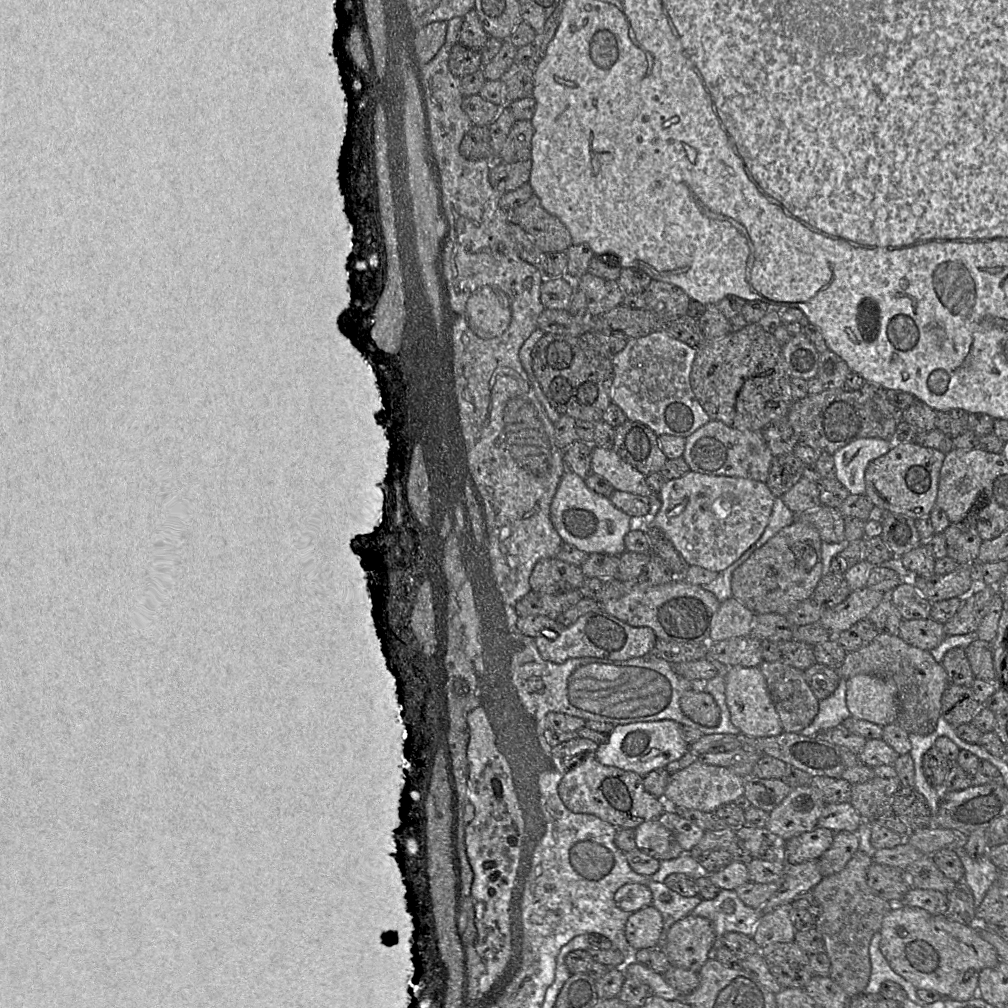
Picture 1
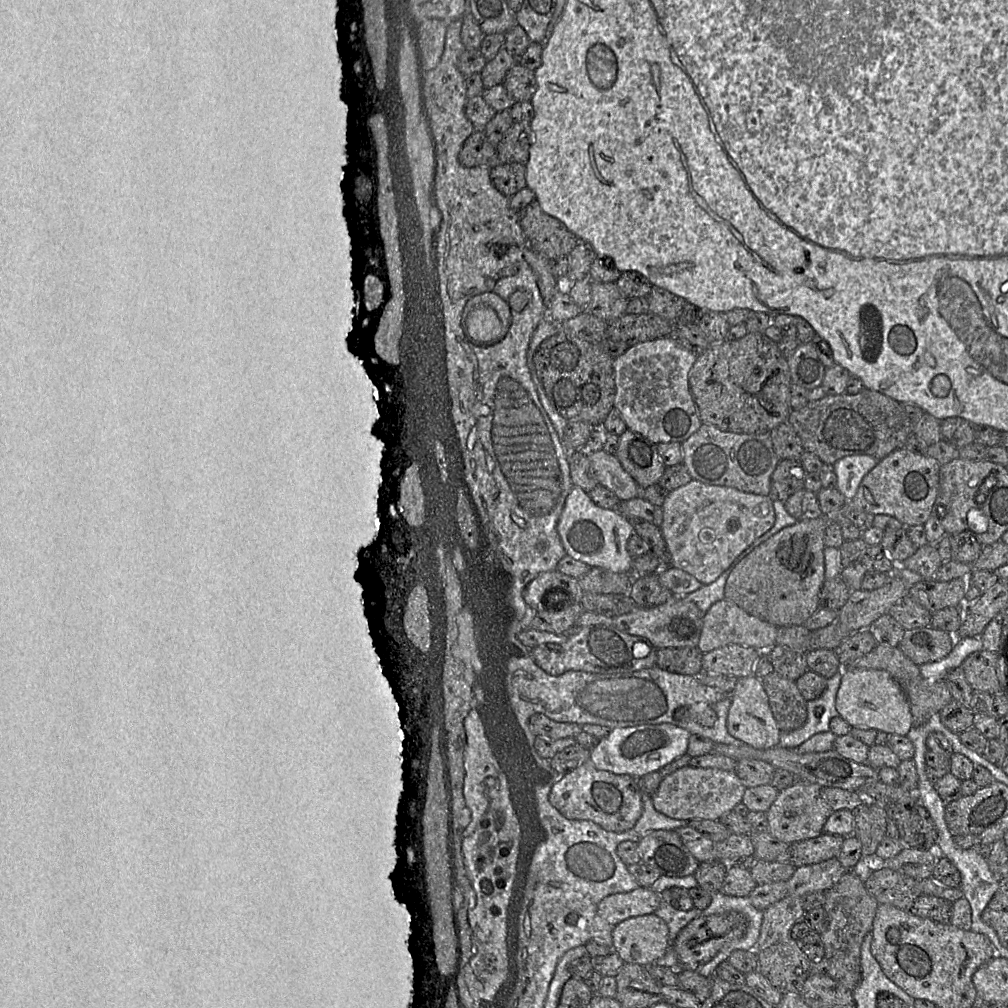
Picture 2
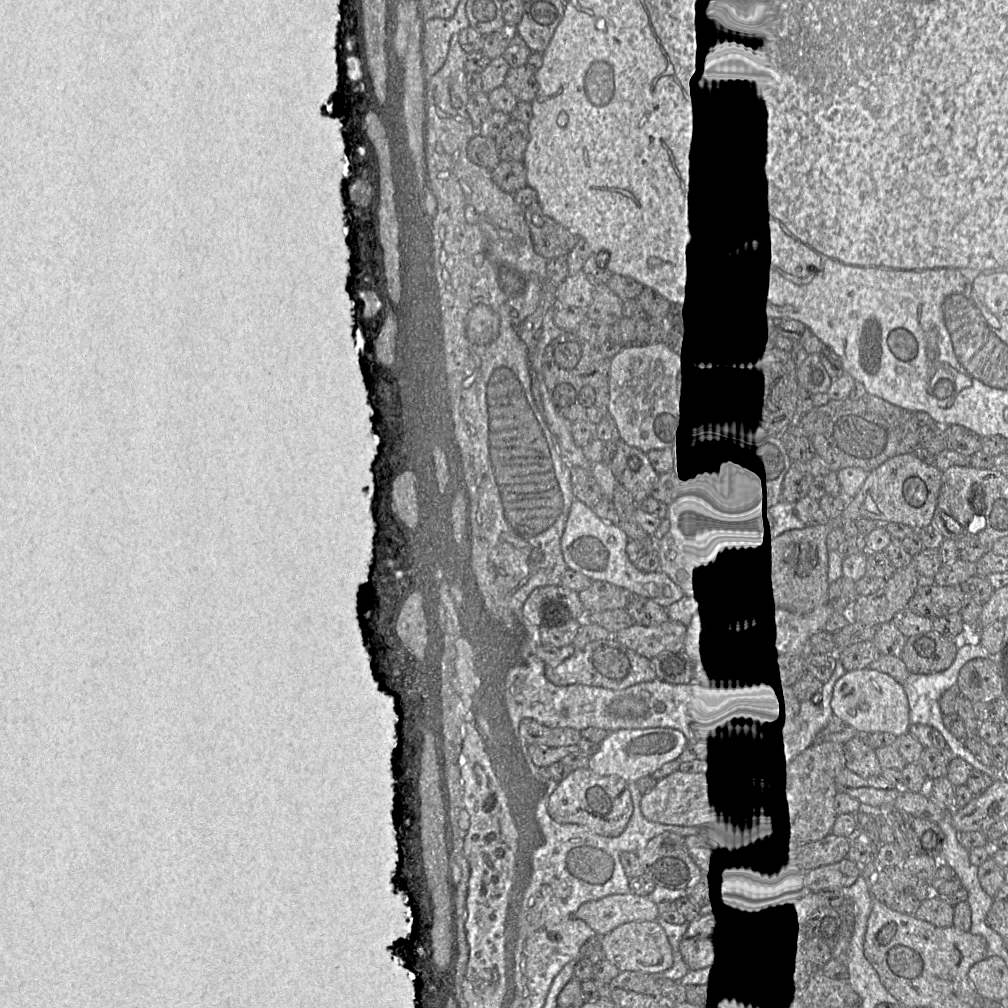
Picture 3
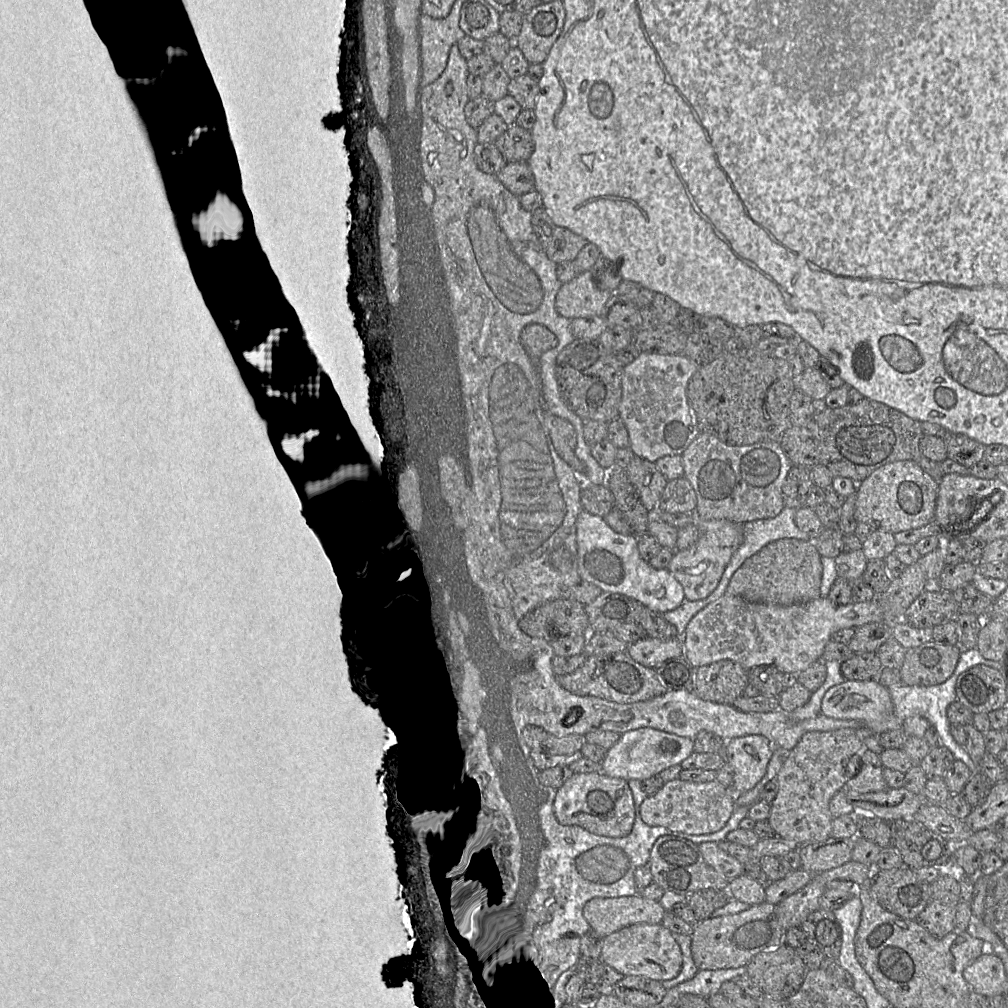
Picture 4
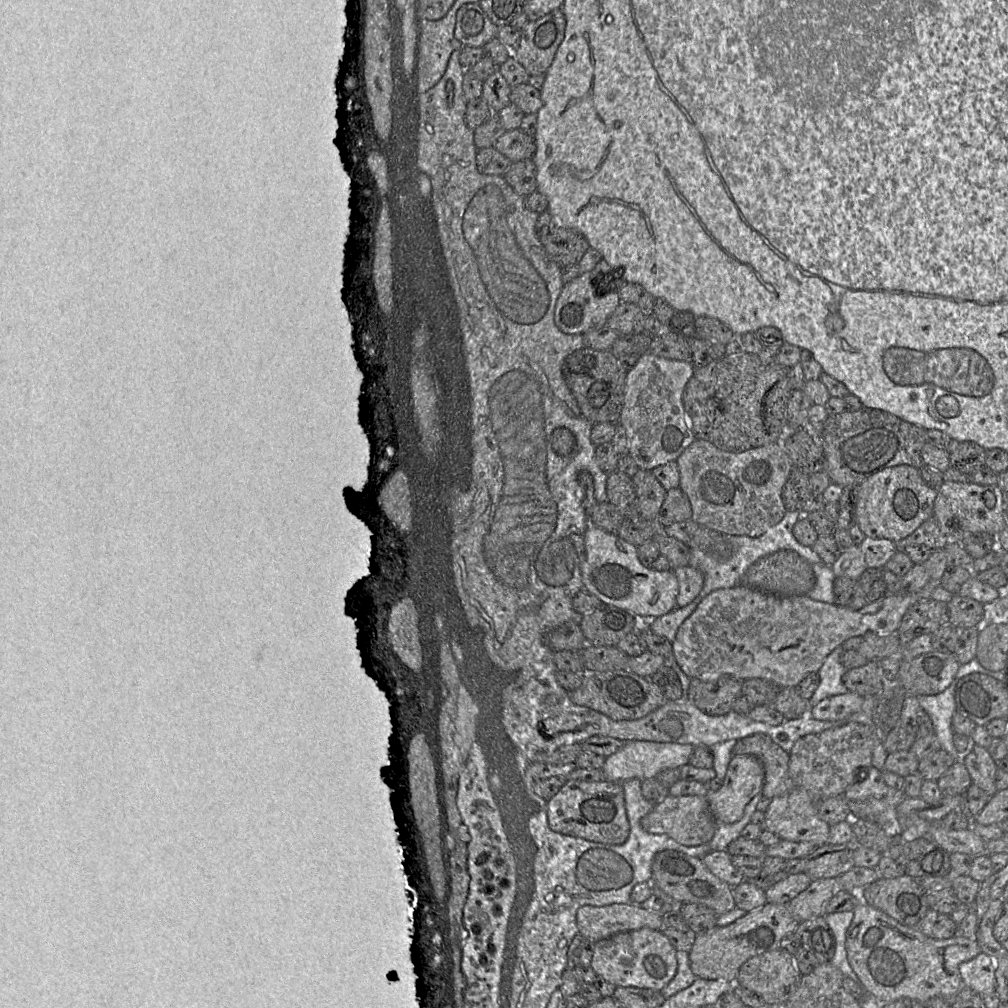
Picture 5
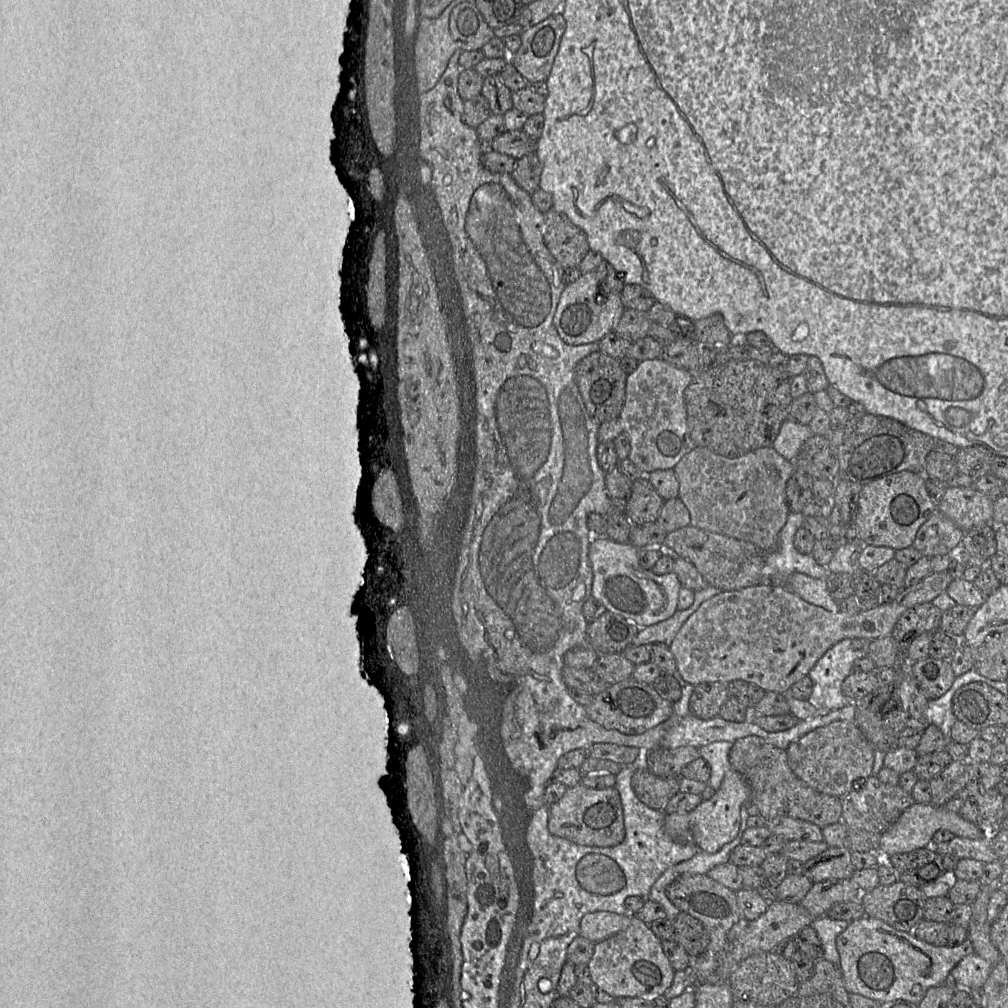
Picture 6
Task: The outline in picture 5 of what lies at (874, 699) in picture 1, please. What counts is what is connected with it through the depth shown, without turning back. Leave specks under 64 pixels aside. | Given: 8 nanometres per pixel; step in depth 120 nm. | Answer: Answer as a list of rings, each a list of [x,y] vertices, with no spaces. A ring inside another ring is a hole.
[[[847,691],[844,694],[827,697],[809,709],[809,715],[817,720],[841,720],[859,711],[864,697]]]

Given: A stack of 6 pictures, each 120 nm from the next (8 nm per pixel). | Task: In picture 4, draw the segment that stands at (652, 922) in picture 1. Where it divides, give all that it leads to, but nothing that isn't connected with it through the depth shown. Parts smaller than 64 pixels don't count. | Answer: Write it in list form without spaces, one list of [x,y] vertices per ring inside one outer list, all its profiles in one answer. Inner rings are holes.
[[[662,923],[634,924],[603,938],[600,962],[622,977],[645,977],[662,982],[678,976],[682,968],[682,953],[673,933]]]

